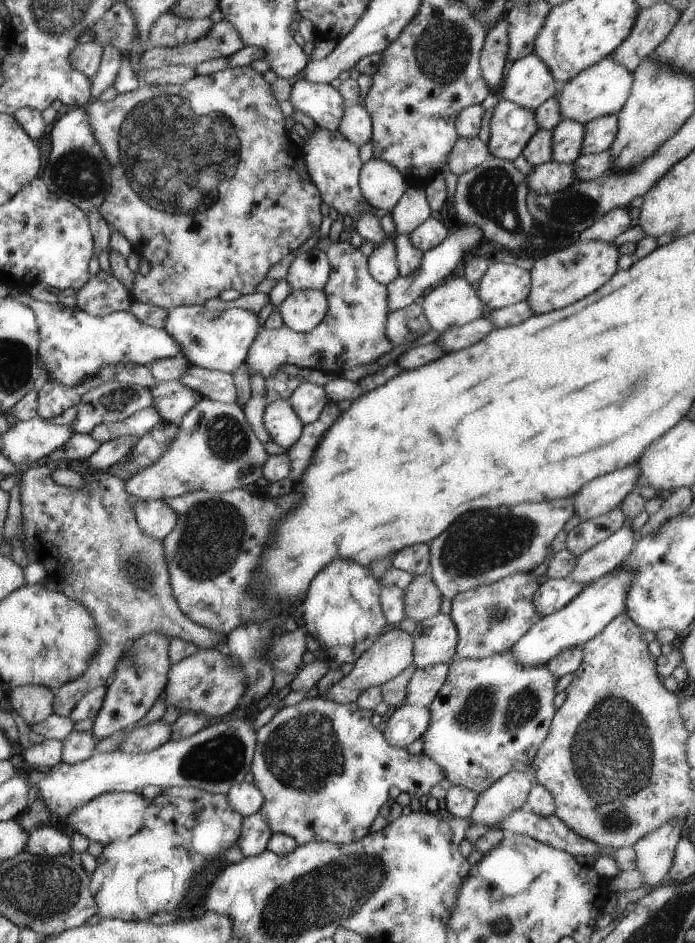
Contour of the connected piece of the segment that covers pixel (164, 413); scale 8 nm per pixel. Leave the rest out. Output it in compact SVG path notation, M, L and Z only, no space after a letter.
M177 380L162 381L149 389L153 396L152 405L162 420L176 424L201 398L195 390Z

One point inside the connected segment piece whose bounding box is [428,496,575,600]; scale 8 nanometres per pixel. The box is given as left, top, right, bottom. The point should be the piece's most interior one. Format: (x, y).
(480, 548)

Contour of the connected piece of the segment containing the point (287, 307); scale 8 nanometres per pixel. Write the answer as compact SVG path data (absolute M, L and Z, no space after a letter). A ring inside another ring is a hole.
M306 289L292 291L279 305L284 325L296 332L308 332L318 326L328 310L327 294Z

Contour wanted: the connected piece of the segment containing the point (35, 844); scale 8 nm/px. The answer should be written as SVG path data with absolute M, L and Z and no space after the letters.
M42 824L30 832L25 851L44 858L70 854L77 857L72 853L70 839L64 831L54 826Z

